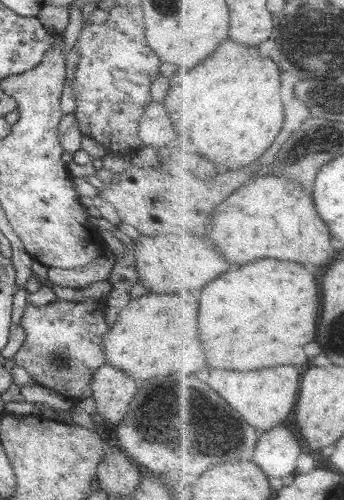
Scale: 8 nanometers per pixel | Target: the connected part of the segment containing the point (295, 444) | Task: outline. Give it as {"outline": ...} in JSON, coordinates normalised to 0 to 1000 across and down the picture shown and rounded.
{"outline":[[[823,848],[765,866],[741,922],[788,954],[834,954],[858,950],[869,914],[892,902],[878,870]]]}

